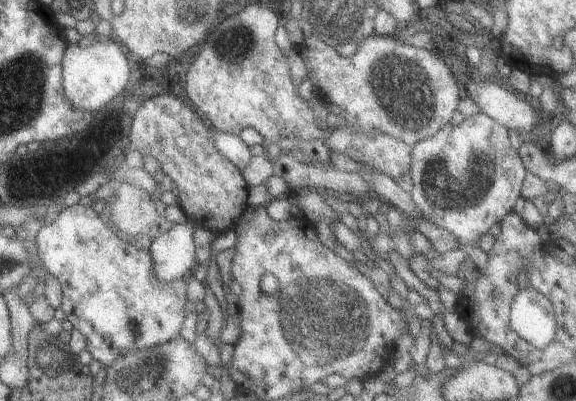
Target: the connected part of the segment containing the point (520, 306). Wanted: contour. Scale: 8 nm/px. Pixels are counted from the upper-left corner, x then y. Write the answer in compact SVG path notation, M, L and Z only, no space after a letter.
M529 286L519 289L511 303L509 325L533 347L542 348L555 339L556 312L548 297Z

